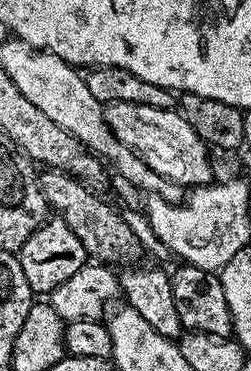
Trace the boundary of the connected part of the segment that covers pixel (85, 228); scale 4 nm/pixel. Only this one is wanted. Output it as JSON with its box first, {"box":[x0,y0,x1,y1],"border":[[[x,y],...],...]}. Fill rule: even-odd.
{"box":[39,169,143,265],"border":[[[45,169],[40,172],[39,182],[41,192],[46,204],[53,207],[58,218],[67,221],[67,229],[79,237],[86,256],[90,260],[102,265],[117,265],[113,263],[121,262],[121,265],[133,265],[137,259],[143,255],[141,241],[135,233],[131,231],[127,221],[124,220],[122,212],[112,207],[105,200],[97,195],[92,195],[90,188],[82,183],[80,179],[65,171],[56,169]]]}

